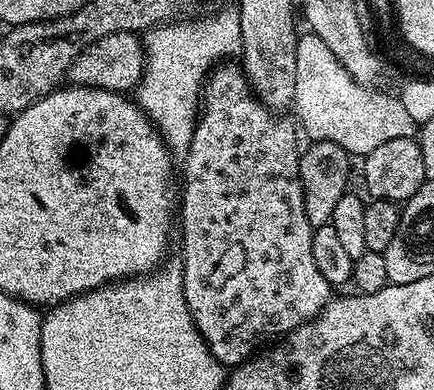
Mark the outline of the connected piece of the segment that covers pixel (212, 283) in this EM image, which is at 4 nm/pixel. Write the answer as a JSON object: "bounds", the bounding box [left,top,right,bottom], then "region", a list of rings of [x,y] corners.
{"bounds":[178,61,334,369],"region":[[[232,61],[221,62],[205,82],[194,137],[190,141],[187,151],[182,155],[182,159],[184,159],[184,200],[181,203],[179,200],[178,203],[178,231],[181,231],[178,259],[184,268],[186,305],[190,309],[190,317],[194,321],[198,333],[206,341],[210,353],[228,369],[238,367],[247,359],[252,358],[254,352],[261,346],[259,343],[263,339],[268,339],[271,335],[283,337],[288,332],[298,329],[303,323],[309,323],[324,310],[328,300],[334,295],[332,284],[326,281],[326,277],[322,277],[318,265],[314,265],[314,253],[310,251],[314,229],[306,217],[306,201],[304,200],[304,190],[300,184],[302,143],[296,140],[297,124],[291,118],[289,118],[290,120],[284,119],[288,117],[283,114],[273,114],[269,111],[252,92],[252,86],[248,84],[248,78],[245,77],[243,70],[237,64],[235,67],[234,64],[235,62]]]}

